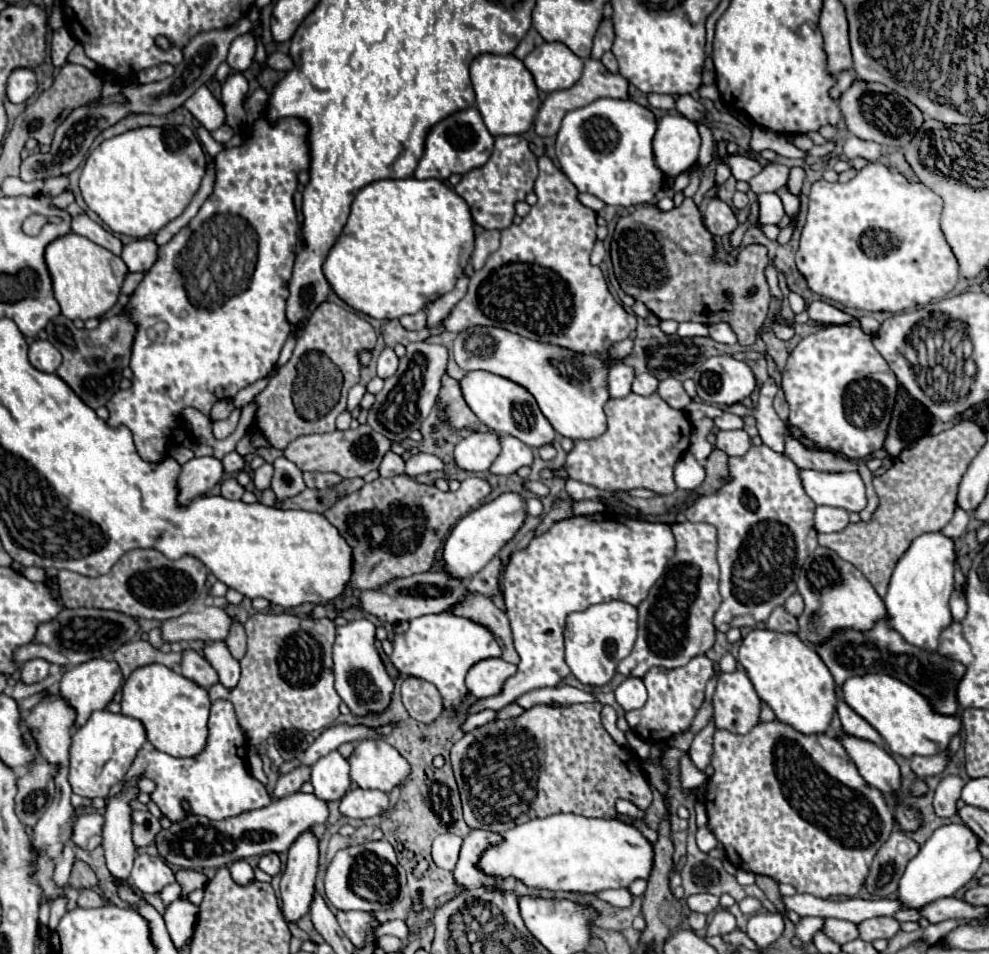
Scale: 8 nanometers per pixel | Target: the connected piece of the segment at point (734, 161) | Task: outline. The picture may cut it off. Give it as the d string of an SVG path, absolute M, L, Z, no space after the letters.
M726 156L724 160L726 160L726 164L730 166L732 176L734 176L736 180L748 182L750 178L754 178L756 174L760 174L760 172L764 170L764 166L762 166L758 160L748 158L748 156Z

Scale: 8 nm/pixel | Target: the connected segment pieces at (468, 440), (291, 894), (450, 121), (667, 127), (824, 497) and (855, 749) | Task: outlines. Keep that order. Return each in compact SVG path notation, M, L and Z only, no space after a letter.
M486 430L486 432L472 432L462 438L454 450L456 464L468 472L486 472L492 462L498 458L500 434Z
M306 830L288 850L286 870L280 882L282 916L288 924L296 924L310 910L314 898L314 878L318 872L318 842Z
M476 108L460 110L442 122L438 122L426 138L424 156L414 172L416 178L436 178L436 180L448 180L452 174L466 174L474 168L480 168L492 154L494 138L488 134L484 120L480 118L480 112Z
M666 114L658 122L654 136L654 154L656 164L664 170L666 176L678 176L698 158L700 134L692 120L676 114Z
M800 470L806 494L818 506L844 508L846 512L862 512L866 508L866 490L858 472L826 474Z
M842 734L840 742L846 748L846 752L850 754L850 758L854 760L854 764L858 766L860 776L872 788L880 790L882 794L900 790L900 780L902 780L900 768L888 752L884 752L880 746L876 746L872 742L864 742L864 740L846 736L846 734Z

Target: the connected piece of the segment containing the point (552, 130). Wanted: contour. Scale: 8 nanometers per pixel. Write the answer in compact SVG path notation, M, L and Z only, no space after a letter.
M588 58L584 60L584 70L582 70L582 78L568 90L558 90L546 96L546 100L540 106L538 118L536 118L536 134L538 136L552 136L560 130L560 122L566 116L566 112L576 110L580 106L586 106L590 102L594 102L596 98L628 98L628 80L622 74L612 74L606 70L606 66L600 60Z

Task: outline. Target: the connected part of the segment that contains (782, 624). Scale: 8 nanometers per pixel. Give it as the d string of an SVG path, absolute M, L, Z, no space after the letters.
M778 606L768 622L766 622L766 628L768 630L774 630L774 632L782 632L782 634L794 634L796 632L796 618L790 616L782 606Z

